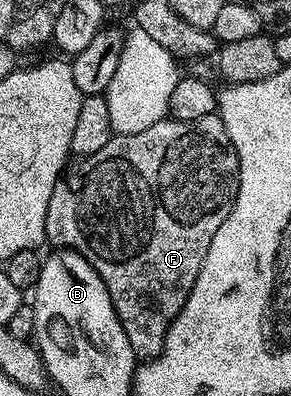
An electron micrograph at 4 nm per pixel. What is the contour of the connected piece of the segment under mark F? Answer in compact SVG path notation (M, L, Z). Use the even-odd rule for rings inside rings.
M217 114L200 117L194 121L180 121L165 117L154 125L143 129L140 133L127 135L115 134L98 153L91 156L75 158L56 181L56 189L52 189L52 201L48 201L48 217L46 218L46 243L54 249L79 251L94 266L96 273L104 281L108 293L112 297L112 305L120 317L120 325L124 325L124 333L128 333L128 341L132 341L135 356L143 360L154 358L162 352L168 329L172 321L184 309L184 301L188 301L188 293L192 293L192 285L196 285L196 277L200 273L200 265L204 265L204 257L208 253L208 245L212 245L212 237L220 225L232 213L236 193L238 192L238 158L236 149L228 137L228 129L224 129L224 121Z

